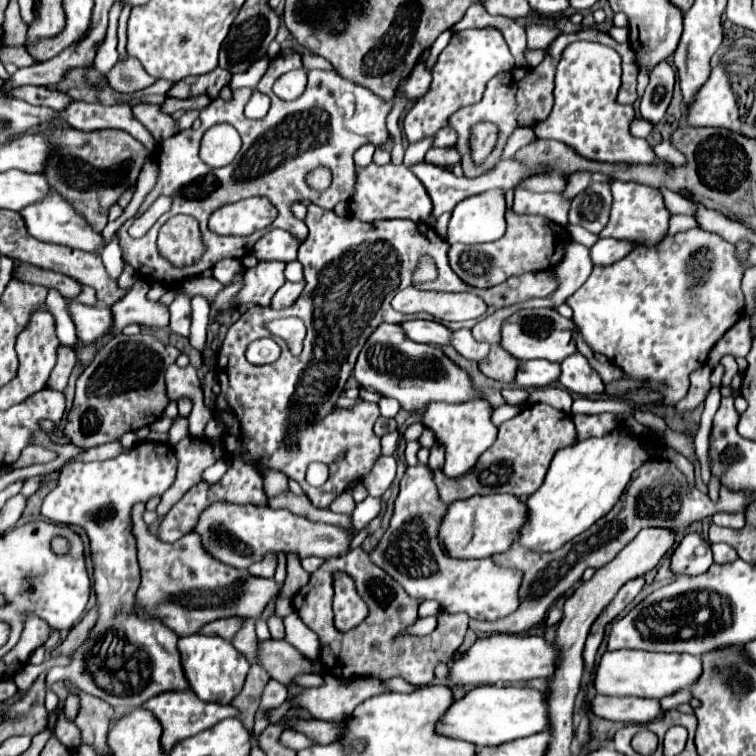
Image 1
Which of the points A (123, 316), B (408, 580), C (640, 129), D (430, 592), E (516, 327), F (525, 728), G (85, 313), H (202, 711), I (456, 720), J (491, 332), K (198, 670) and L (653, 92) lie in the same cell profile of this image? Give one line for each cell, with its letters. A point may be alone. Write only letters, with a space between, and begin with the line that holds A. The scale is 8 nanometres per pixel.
A
B D
C
E
F I
G
H
J
K
L

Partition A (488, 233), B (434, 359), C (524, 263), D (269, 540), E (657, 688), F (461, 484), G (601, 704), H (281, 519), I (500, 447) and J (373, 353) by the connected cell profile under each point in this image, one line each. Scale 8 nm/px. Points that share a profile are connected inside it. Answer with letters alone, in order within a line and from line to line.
A
B J
C
D H
E
F I
G

